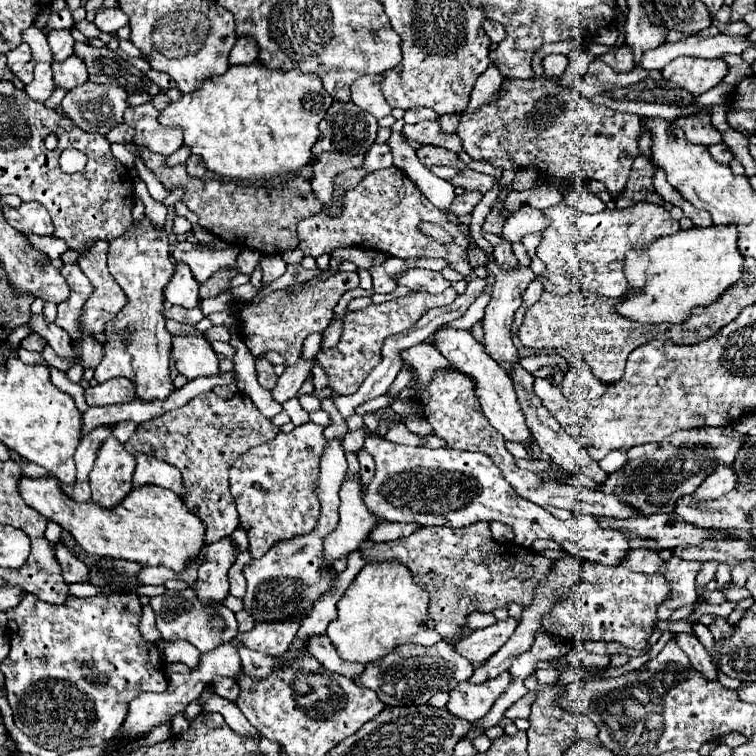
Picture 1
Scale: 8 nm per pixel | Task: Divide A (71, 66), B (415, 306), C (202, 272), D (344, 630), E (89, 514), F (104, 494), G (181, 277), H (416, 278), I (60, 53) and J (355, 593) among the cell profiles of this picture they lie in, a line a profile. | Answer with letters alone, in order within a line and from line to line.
A
B
C
D J
E
F
G
H
I

